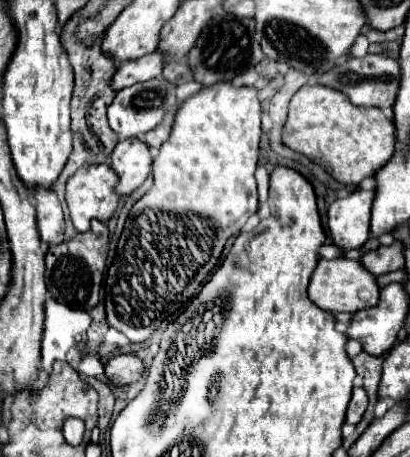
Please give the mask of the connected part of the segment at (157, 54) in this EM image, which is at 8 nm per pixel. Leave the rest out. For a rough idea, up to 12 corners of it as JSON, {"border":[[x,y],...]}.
{"border":[[161,50],[127,60],[111,86],[121,90],[157,78],[167,60]]}

